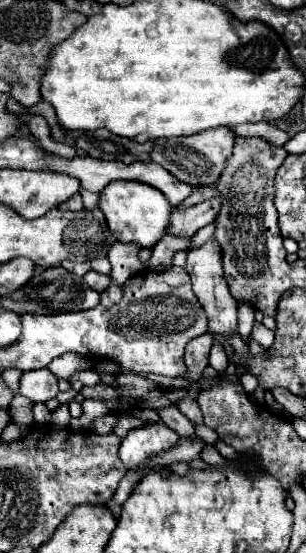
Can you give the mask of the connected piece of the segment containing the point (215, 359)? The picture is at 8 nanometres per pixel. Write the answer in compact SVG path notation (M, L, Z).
M211 347L211 355L209 355L209 365L215 369L215 371L219 371L219 373L223 373L225 369L227 369L227 355L225 355L225 351L219 351L219 347Z

